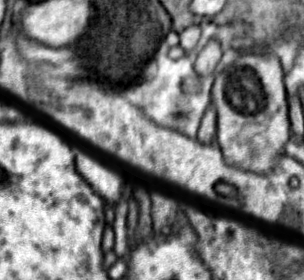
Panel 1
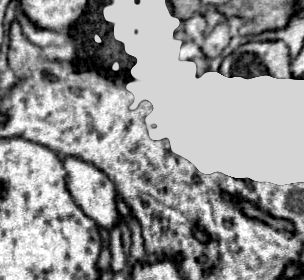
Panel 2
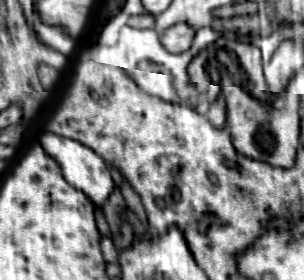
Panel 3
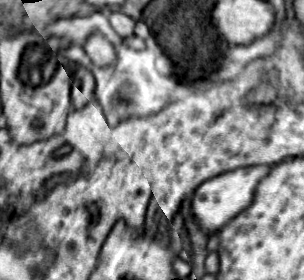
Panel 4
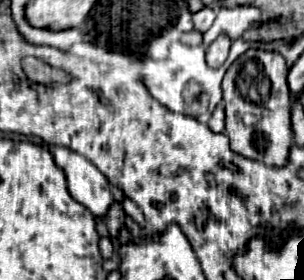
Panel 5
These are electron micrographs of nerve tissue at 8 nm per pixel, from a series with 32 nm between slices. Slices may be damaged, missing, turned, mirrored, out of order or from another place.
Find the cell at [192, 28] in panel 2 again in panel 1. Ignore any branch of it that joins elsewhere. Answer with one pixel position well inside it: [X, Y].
[188, 39]

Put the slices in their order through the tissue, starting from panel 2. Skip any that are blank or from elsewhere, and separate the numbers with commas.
2, 1, 4, 5, 3

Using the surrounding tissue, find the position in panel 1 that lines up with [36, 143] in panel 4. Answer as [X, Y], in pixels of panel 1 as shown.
[252, 177]

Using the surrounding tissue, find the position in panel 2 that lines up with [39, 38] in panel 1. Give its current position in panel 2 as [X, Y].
[44, 19]

